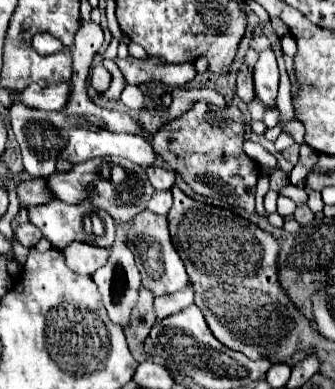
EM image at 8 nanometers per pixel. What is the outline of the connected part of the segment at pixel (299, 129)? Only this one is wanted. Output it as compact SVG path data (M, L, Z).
M280 119L278 125L282 127L282 133L288 133L296 143L302 143L302 141L304 141L304 127L302 127L302 123Z

